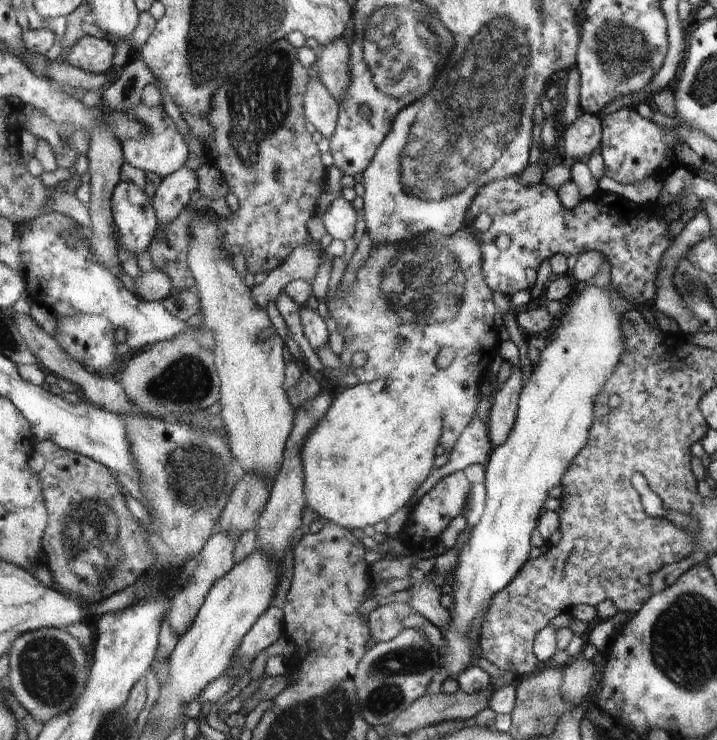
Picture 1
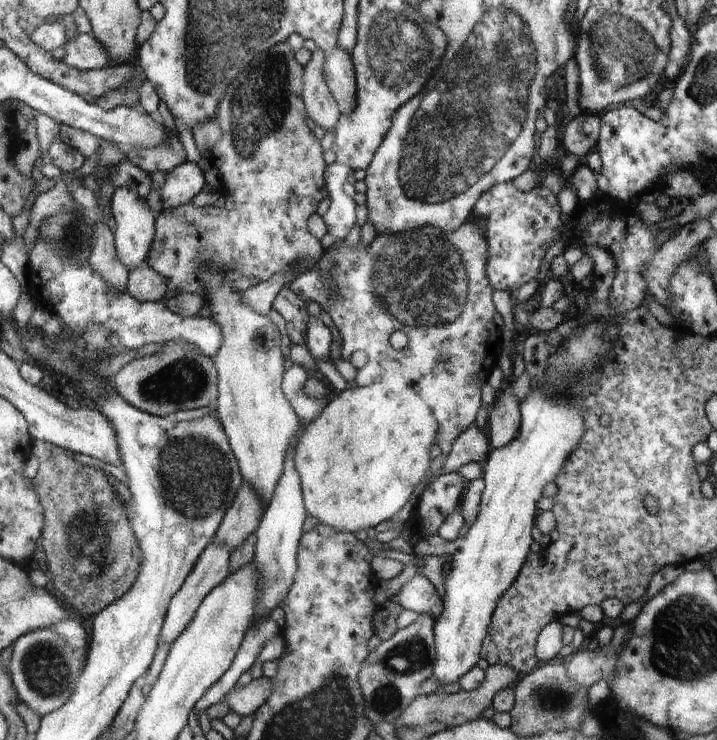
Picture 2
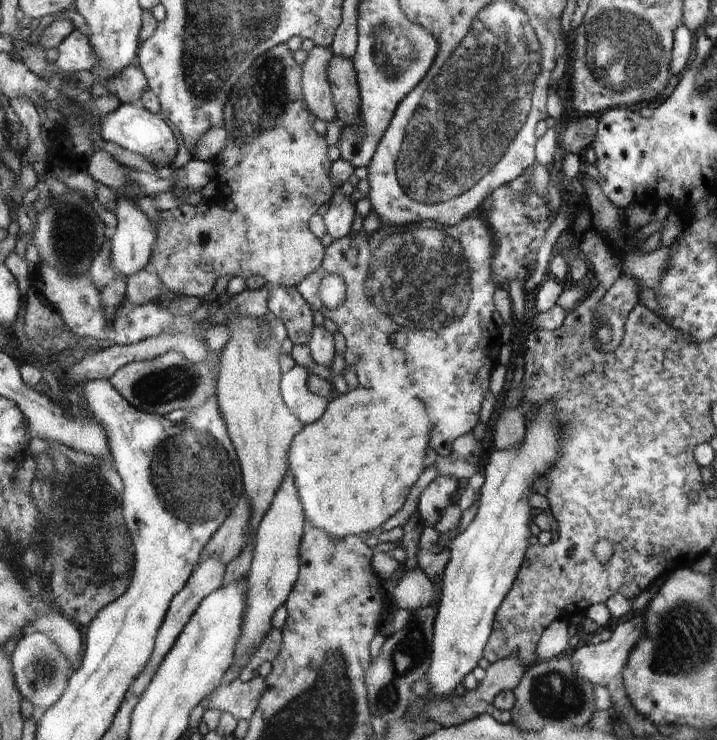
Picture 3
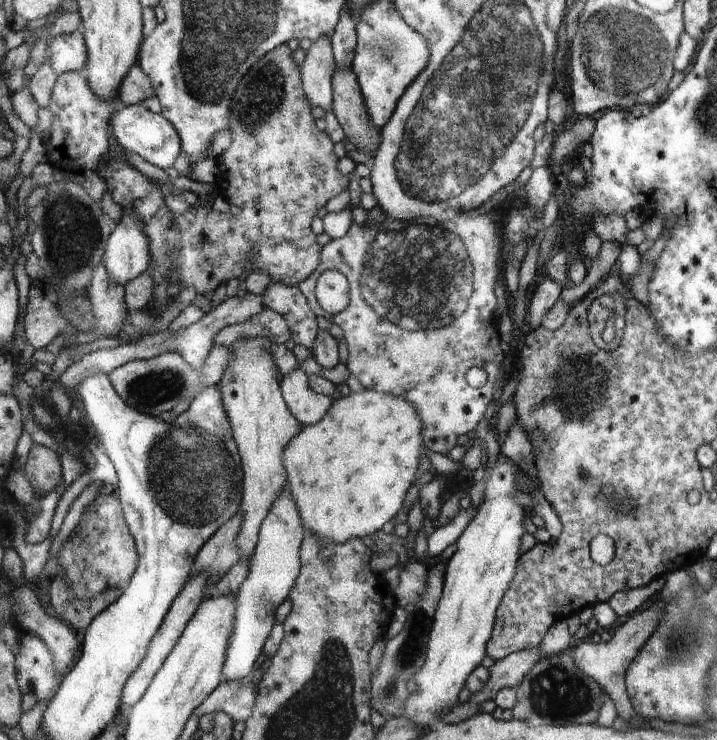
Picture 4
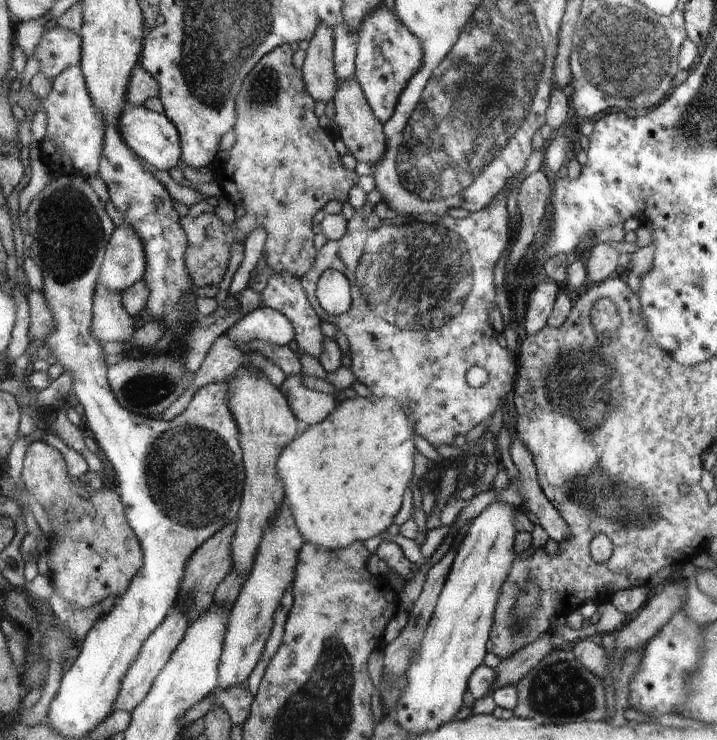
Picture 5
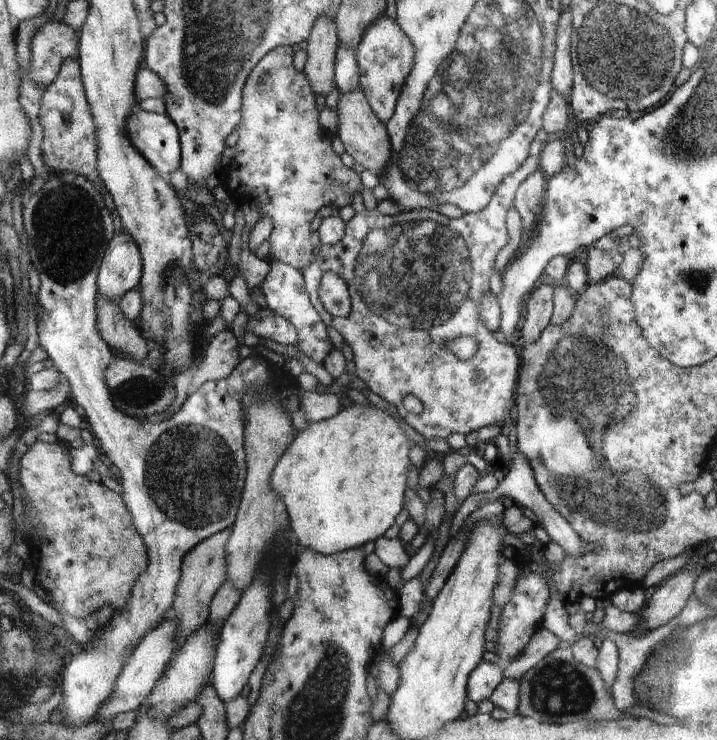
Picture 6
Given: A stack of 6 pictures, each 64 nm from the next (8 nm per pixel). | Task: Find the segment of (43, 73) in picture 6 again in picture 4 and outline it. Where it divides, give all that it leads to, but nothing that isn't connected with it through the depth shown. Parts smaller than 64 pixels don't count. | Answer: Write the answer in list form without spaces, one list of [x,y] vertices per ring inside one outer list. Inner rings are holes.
[[[84,28],[74,34],[64,34],[58,38],[49,39],[51,51],[51,66],[58,74],[67,72],[86,73],[90,62],[90,50],[86,42]]]

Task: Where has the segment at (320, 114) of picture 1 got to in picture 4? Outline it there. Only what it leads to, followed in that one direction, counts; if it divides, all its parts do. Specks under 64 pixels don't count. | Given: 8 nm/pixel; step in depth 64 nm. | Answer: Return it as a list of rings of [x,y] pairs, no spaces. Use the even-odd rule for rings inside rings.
[[[320,36],[305,52],[302,69],[304,94],[308,102],[325,113],[332,111],[335,91],[332,88],[332,76],[335,75],[336,62],[331,39]]]

